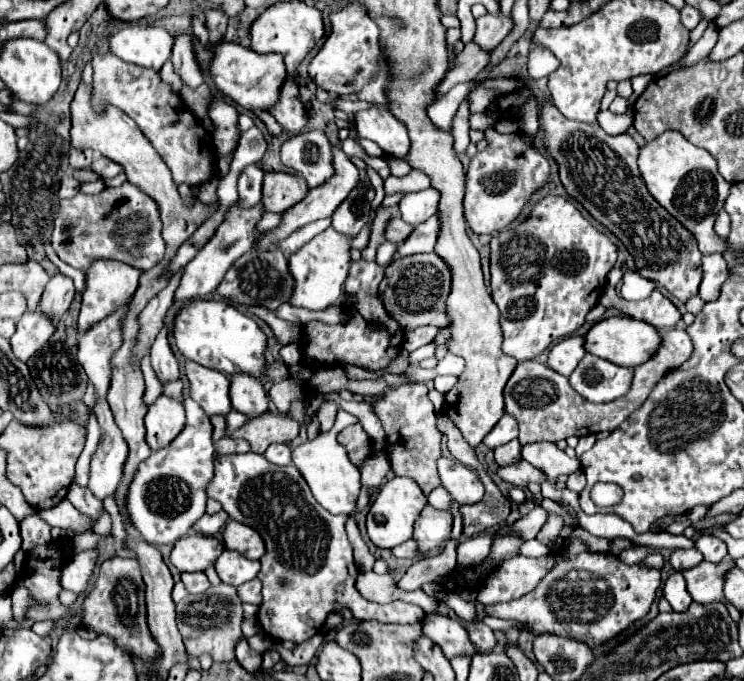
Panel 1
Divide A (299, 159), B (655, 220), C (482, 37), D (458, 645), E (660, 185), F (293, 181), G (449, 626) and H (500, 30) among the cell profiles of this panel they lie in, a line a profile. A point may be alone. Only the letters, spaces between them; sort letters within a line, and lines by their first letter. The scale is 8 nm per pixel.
A
B
C H
D G
E
F

